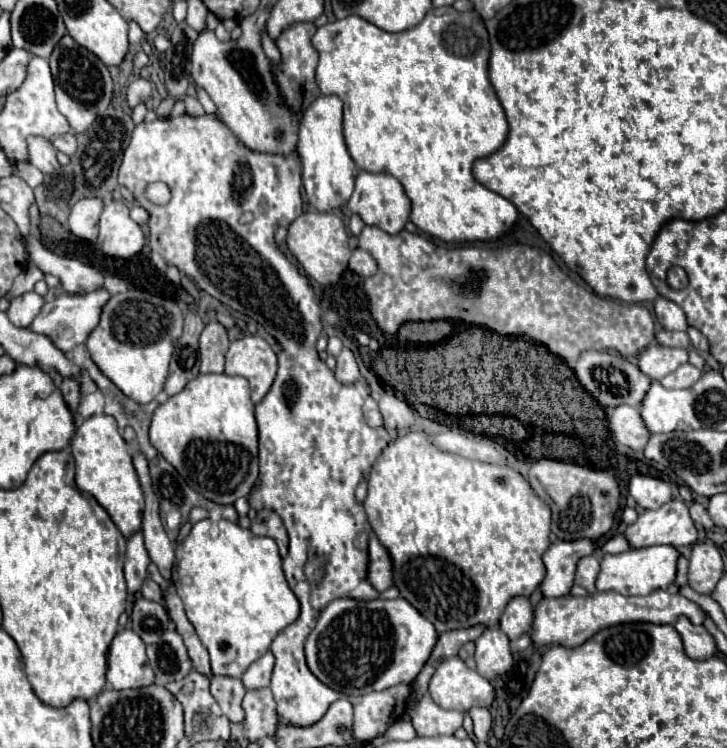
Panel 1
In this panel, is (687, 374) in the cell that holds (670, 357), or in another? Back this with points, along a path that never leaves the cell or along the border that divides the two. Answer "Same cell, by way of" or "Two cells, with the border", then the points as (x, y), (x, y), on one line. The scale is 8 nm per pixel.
Two cells, with the border (660, 381), (662, 380), (662, 378), (668, 376), (668, 374), (671, 374), (673, 371), (676, 371), (680, 366), (682, 366), (682, 364), (689, 363)

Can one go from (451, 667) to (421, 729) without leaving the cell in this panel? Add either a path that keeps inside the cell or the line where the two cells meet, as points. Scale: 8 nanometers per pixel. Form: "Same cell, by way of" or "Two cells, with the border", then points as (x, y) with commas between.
Two cells, with the border (427, 693), (429, 693), (432, 700), (438, 706), (465, 713)

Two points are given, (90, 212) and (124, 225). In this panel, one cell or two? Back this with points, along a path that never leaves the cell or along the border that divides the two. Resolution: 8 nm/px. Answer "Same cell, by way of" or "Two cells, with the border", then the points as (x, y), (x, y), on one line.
Two cells, with the border (96, 244), (99, 236), (99, 219), (102, 215), (102, 212), (104, 211), (106, 204)

